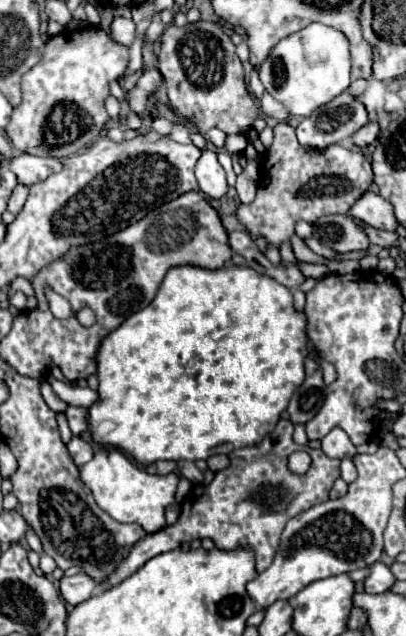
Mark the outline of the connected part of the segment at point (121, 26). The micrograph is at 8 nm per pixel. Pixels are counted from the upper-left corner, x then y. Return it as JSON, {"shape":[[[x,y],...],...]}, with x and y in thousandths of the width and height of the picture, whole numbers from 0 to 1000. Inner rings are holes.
{"shape":[[[283,27],[278,36],[273,36],[273,55],[278,55],[278,64],[288,64],[308,74],[323,74],[323,68],[337,58],[337,39],[333,39],[328,30]]]}

